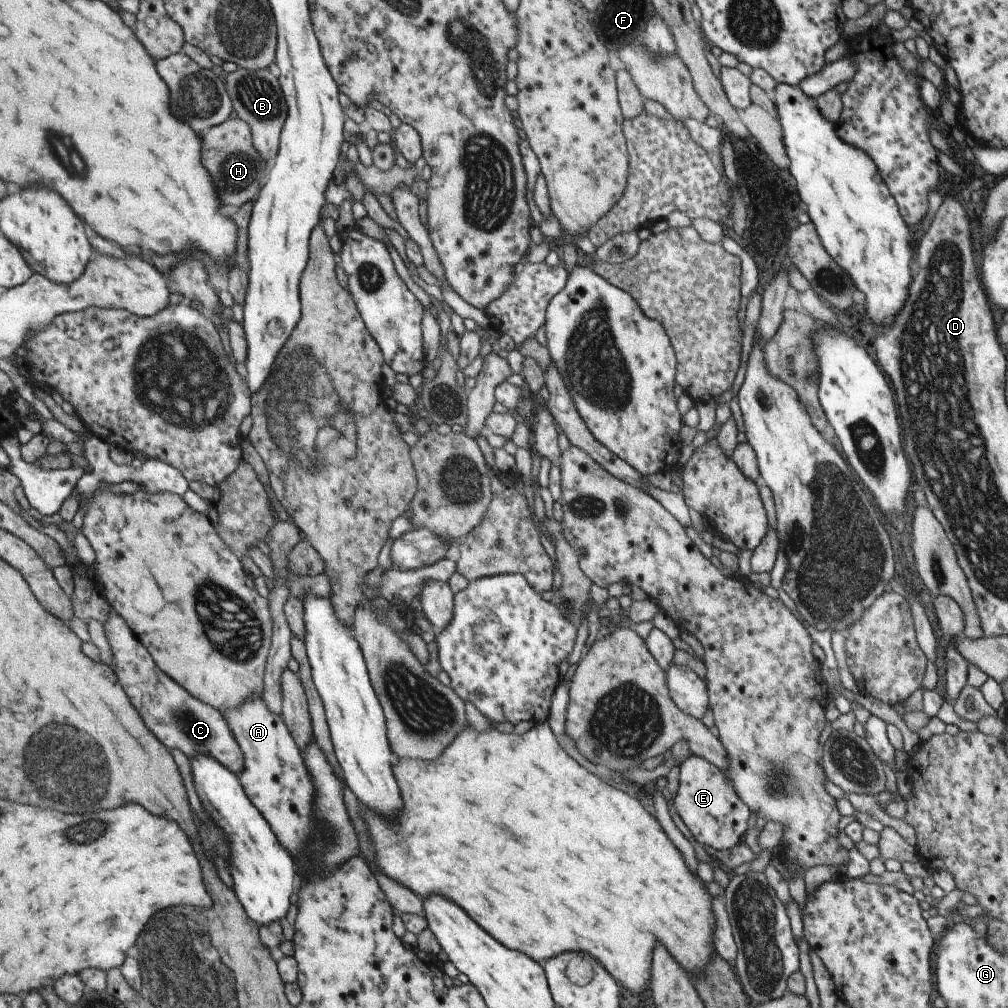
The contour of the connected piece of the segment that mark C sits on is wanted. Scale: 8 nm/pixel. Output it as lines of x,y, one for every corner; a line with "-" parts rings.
113,610
108,621
102,625
106,640
111,647
114,670
123,692
143,718
145,726
165,748
177,748
185,756
195,753
211,755
226,766
233,774
239,775
243,768
242,750
233,738
223,714
212,706
193,698
182,686
171,680
153,662
151,655
136,639
127,623

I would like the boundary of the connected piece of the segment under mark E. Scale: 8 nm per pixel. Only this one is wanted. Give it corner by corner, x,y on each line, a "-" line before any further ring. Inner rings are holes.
690,755
679,765
679,780
673,798
674,809
698,844
713,850
729,850
743,842
749,810
737,798
731,782
721,770
703,758

